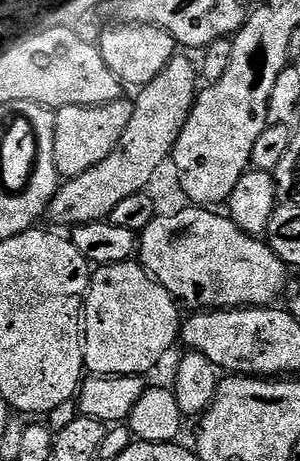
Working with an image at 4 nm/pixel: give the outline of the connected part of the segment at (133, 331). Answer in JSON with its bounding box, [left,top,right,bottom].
[83,261,183,377]

